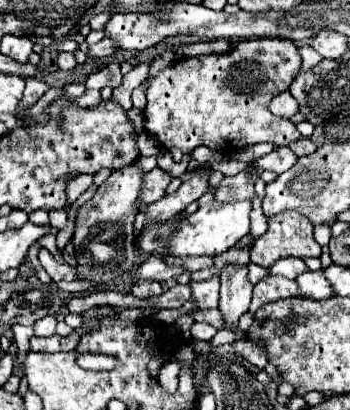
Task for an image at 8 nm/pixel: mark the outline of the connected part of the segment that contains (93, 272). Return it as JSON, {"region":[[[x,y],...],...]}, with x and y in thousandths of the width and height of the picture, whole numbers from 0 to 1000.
{"region":[[[357,405],[346,415],[329,415],[271,468],[271,478],[243,493],[243,502],[226,512],[220,541],[214,541],[214,571],[209,595],[226,610],[226,663],[237,678],[266,683],[277,693],[323,693],[351,702],[346,712],[363,712],[351,688],[363,688],[363,668],[386,659],[391,649],[391,620],[380,600],[380,541],[397,522],[397,478],[409,463],[414,420],[391,405]]]}

